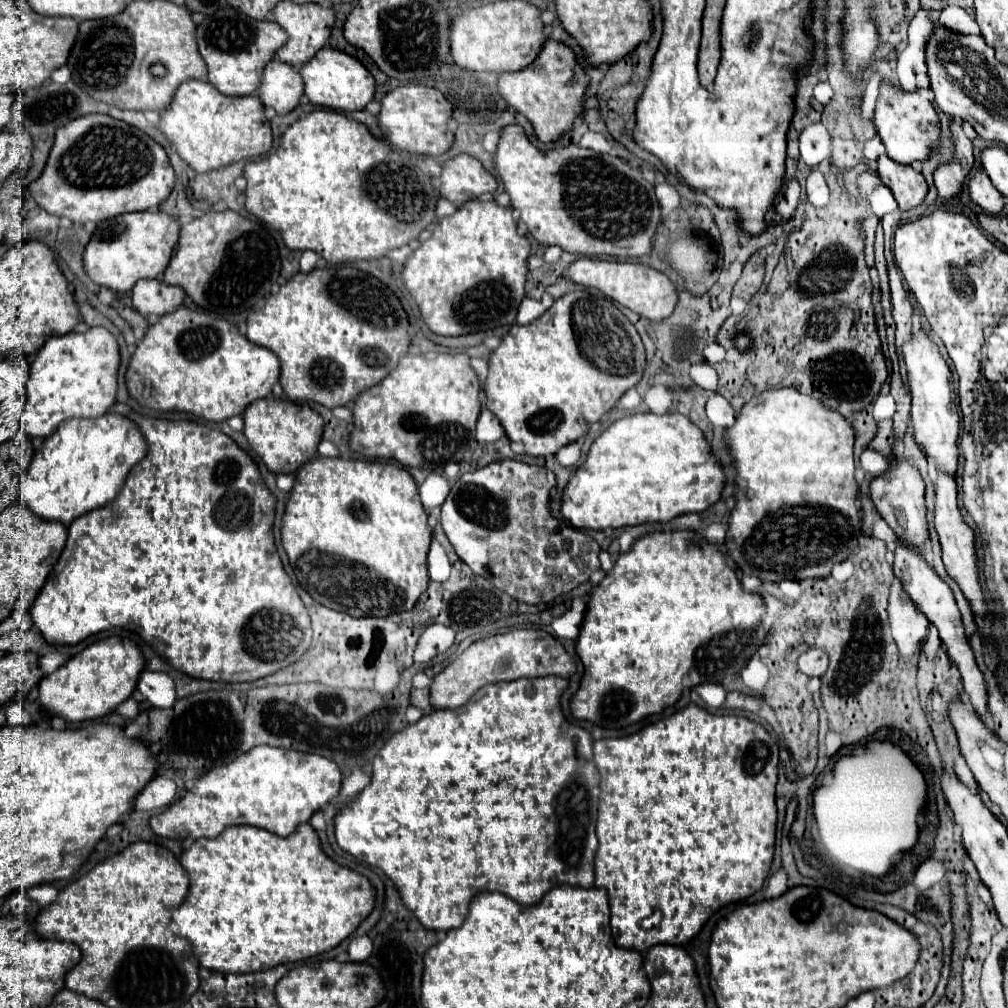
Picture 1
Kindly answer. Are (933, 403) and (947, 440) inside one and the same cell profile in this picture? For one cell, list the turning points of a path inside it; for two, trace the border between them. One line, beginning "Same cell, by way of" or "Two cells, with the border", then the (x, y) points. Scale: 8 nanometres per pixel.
Same cell, by way of (944, 425)

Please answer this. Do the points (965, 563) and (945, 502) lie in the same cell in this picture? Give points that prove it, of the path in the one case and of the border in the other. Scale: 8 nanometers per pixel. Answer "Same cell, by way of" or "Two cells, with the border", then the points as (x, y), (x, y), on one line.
Same cell, by way of (965, 554), (946, 517)

